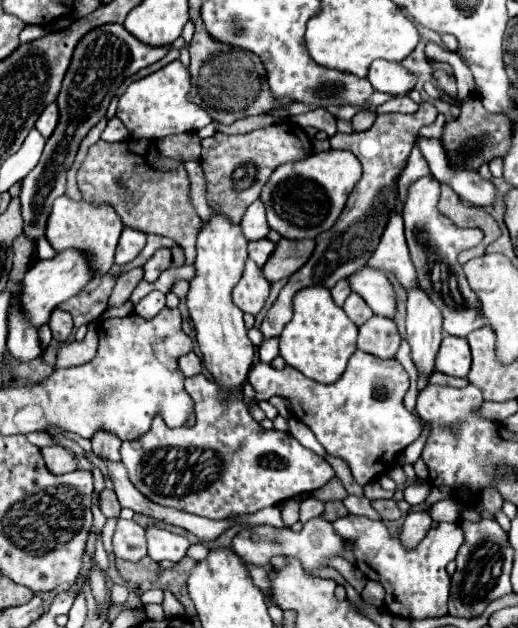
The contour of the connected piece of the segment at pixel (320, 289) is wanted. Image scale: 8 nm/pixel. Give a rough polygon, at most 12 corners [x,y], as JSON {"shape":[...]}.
{"shape":[[325,286],[295,294],[281,356],[315,382],[341,378],[357,326]]}

